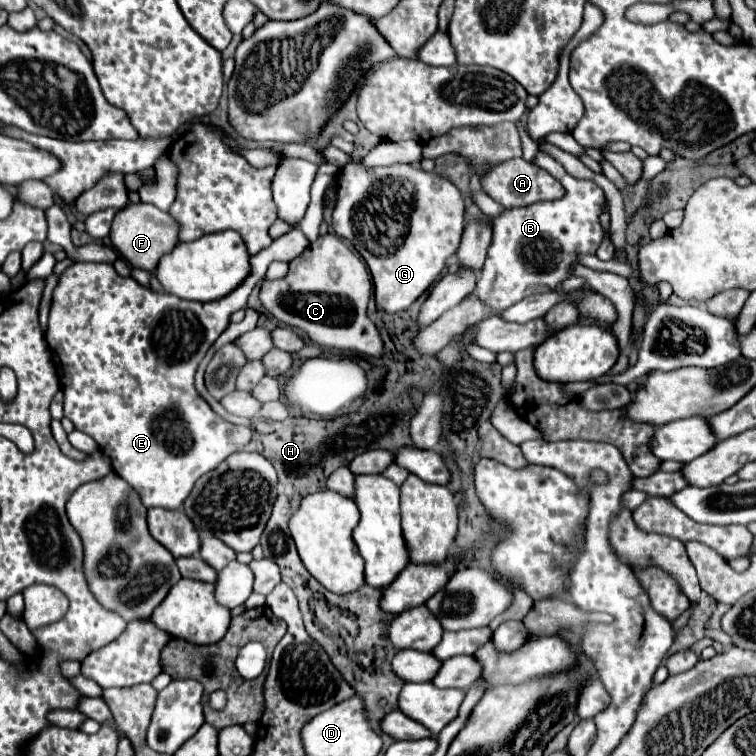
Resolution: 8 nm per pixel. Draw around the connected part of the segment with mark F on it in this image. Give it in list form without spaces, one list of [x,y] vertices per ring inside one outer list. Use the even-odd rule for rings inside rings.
[[[129,204],[123,210],[115,214],[115,220],[111,224],[111,244],[113,248],[133,266],[141,270],[155,272],[157,262],[163,254],[167,254],[179,240],[177,240],[177,224],[167,214],[155,208],[153,204]]]

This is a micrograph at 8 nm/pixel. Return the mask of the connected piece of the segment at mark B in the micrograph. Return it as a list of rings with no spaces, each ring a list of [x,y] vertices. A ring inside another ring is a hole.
[[[539,149],[533,164],[549,170],[567,190],[565,198],[555,202],[539,202],[527,208],[509,208],[495,218],[493,242],[487,252],[485,266],[477,278],[477,298],[499,316],[525,296],[551,292],[559,282],[569,278],[569,266],[577,262],[577,254],[595,254],[603,230],[599,212],[605,200],[603,190],[591,180],[577,180],[565,172],[554,158]]]

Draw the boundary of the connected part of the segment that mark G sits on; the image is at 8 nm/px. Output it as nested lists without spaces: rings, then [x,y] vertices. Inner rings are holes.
[[[359,162],[345,166],[337,176],[337,204],[333,210],[333,230],[349,240],[365,258],[373,284],[375,302],[385,312],[407,310],[443,272],[447,258],[455,254],[465,226],[465,202],[461,192],[447,178],[423,172],[419,166],[393,164],[385,168],[363,170]],[[373,184],[385,184],[371,194]]]

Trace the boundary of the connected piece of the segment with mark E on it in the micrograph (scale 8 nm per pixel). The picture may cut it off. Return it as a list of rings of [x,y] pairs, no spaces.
[[[293,228],[273,240],[269,248],[251,256],[251,272],[241,288],[235,288],[229,296],[213,302],[191,302],[147,290],[137,280],[119,276],[113,264],[77,262],[59,276],[59,284],[53,292],[47,342],[53,352],[64,394],[64,416],[75,424],[77,430],[87,432],[99,444],[99,450],[111,458],[113,470],[131,484],[131,488],[141,496],[145,508],[177,510],[203,474],[217,468],[229,454],[243,450],[251,440],[251,430],[247,426],[229,424],[207,406],[193,386],[193,376],[205,352],[229,324],[231,312],[245,308],[247,296],[265,276],[267,266],[275,260],[289,262],[307,246],[309,240],[303,232]]]

